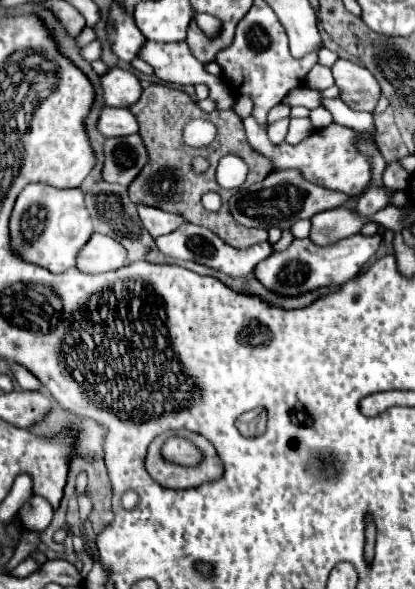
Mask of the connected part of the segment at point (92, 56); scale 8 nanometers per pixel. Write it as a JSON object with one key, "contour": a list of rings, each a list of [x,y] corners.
{"contour":[[[96,39],[96,41],[92,41],[90,45],[86,45],[86,47],[84,47],[82,55],[84,55],[84,59],[86,59],[86,61],[96,61],[96,59],[100,59],[100,55],[102,55],[102,43],[100,43],[98,39]]]}

